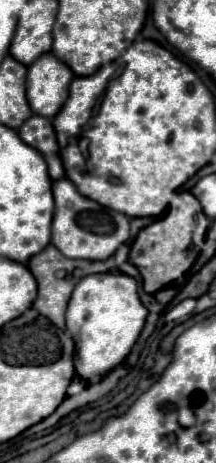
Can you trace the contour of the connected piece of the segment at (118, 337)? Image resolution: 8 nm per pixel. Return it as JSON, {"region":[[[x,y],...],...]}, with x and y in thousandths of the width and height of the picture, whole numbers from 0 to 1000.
{"region":[[[565,587],[417,592],[380,600],[315,652],[306,713],[347,739],[343,793],[380,821],[444,825],[491,803],[565,786],[630,743],[685,670],[639,644],[639,613],[611,596]]]}

